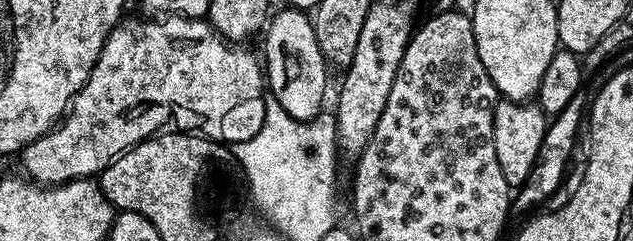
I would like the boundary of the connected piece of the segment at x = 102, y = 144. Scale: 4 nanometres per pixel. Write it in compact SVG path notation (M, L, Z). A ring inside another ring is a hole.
M182 16L142 17L124 17L111 29L93 72L89 72L89 80L71 101L65 117L54 130L23 147L22 173L28 179L58 186L60 182L72 182L74 178L98 175L124 150L160 133L174 114L183 121L184 131L218 139L223 121L238 106L255 102L263 92L265 94L265 70L260 59L255 59L254 52L246 50L246 45L232 44L222 38L210 21Z

